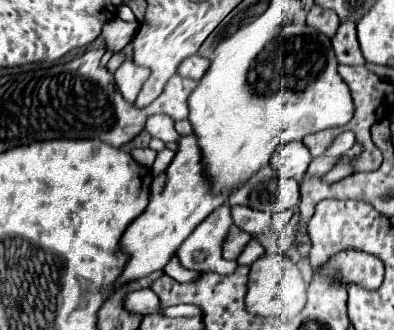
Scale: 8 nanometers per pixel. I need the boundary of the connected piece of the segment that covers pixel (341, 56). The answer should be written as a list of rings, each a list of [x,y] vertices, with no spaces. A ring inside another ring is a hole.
[[[347,21],[341,23],[335,37],[331,39],[335,55],[339,59],[339,63],[345,65],[365,65],[365,57],[359,49],[359,41],[357,41],[357,33],[355,33],[355,23]]]

